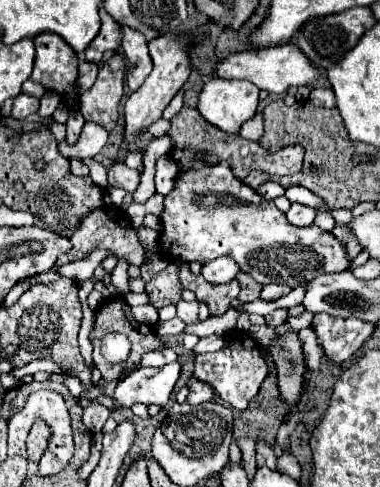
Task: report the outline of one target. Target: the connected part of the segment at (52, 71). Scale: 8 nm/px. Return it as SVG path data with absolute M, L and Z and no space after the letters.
M41 33L35 39L35 67L31 81L41 83L45 91L57 93L61 103L71 111L79 107L79 57L77 53L57 35Z

